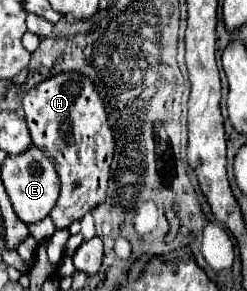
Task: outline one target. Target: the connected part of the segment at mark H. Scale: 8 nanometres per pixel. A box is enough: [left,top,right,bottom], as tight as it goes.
[23,73,115,229]

